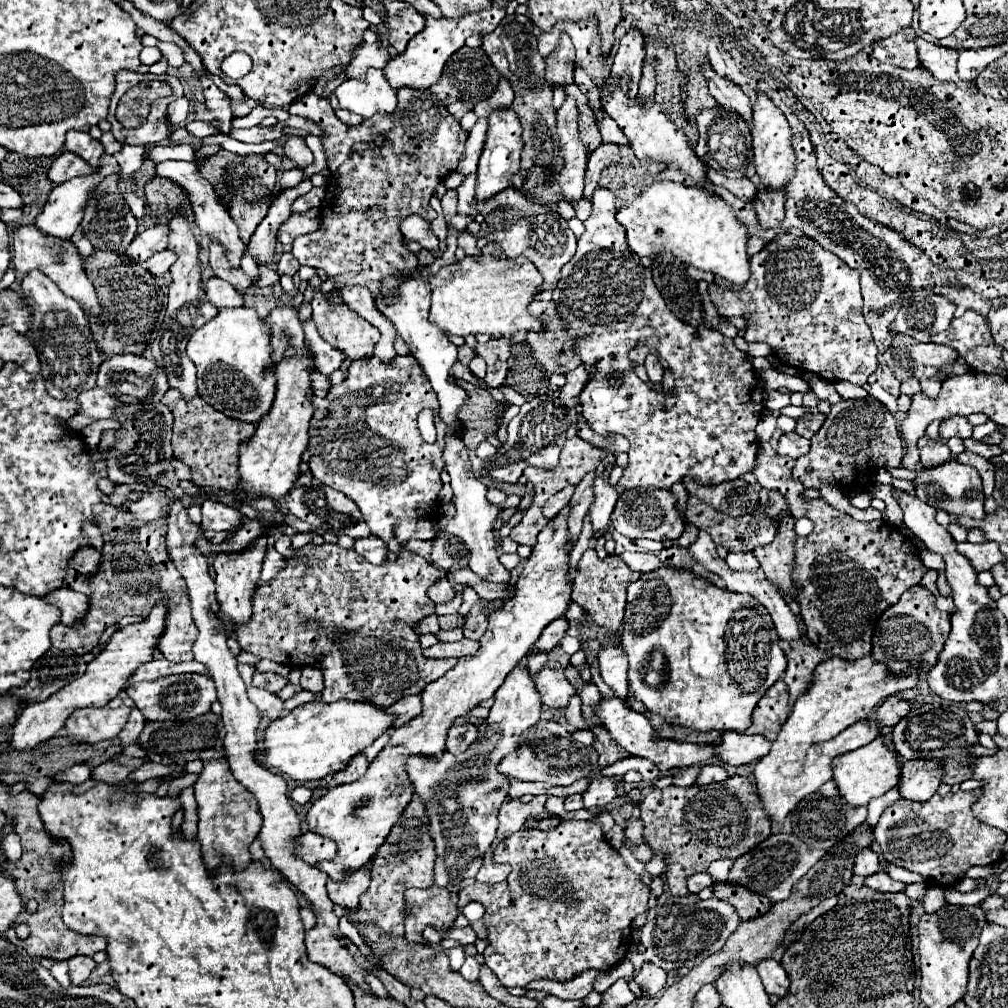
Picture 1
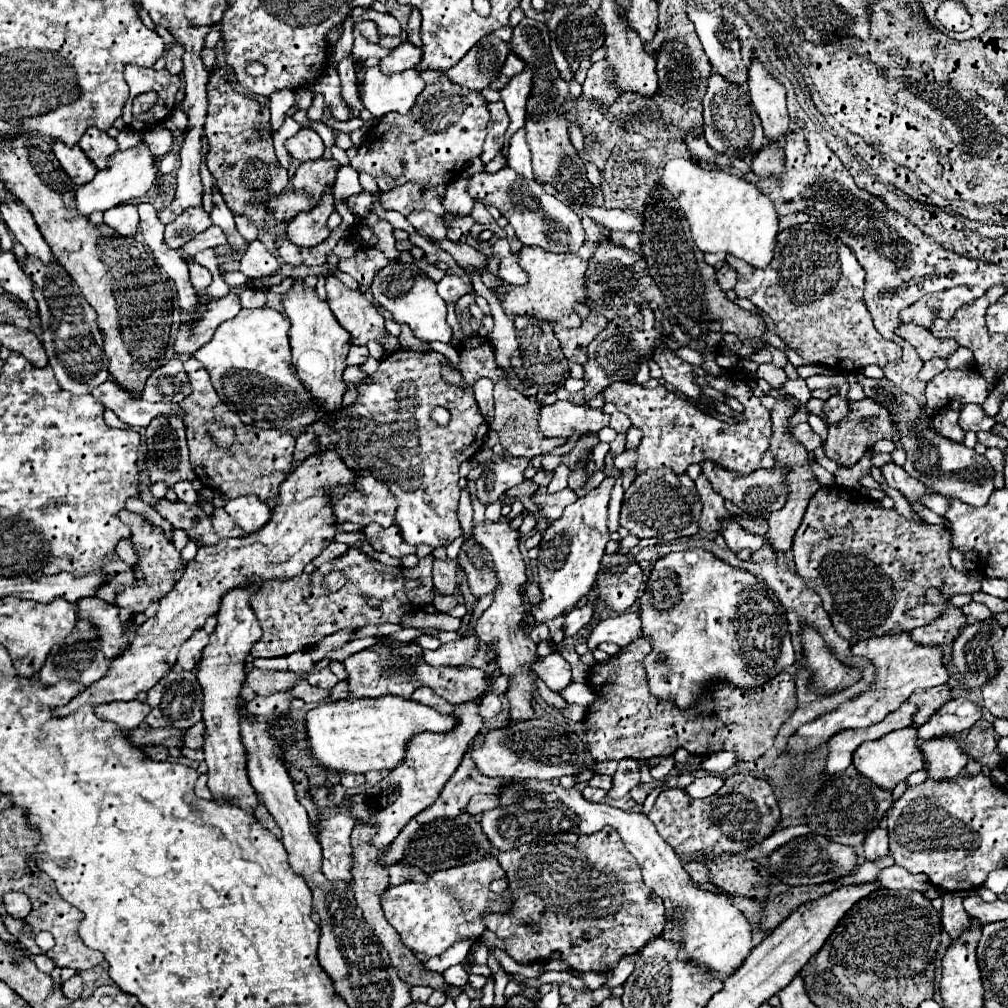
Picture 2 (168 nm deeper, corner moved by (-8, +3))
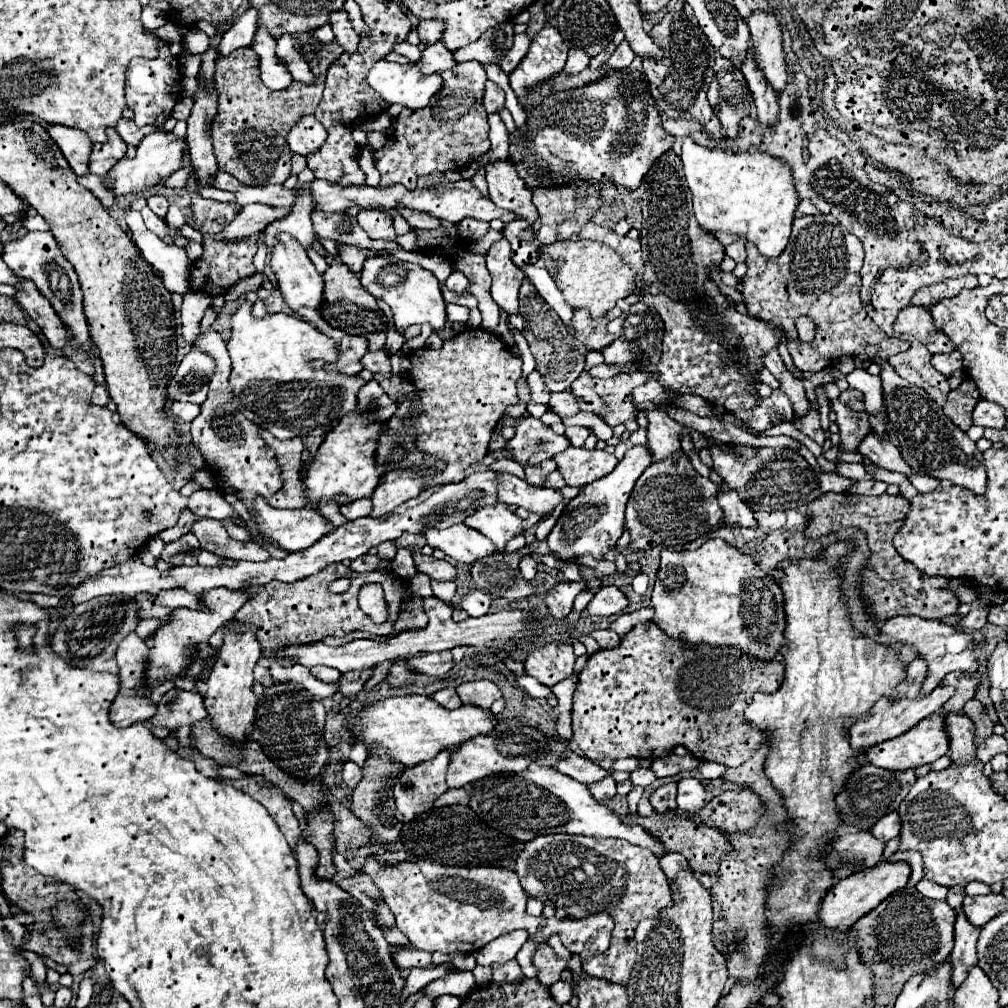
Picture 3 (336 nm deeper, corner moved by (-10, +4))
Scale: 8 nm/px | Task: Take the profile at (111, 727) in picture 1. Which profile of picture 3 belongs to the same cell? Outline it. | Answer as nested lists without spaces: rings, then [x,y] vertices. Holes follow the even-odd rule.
[[[119,695],[111,705],[111,721],[117,727],[129,727],[139,721],[147,721],[157,713],[157,705],[143,695]]]

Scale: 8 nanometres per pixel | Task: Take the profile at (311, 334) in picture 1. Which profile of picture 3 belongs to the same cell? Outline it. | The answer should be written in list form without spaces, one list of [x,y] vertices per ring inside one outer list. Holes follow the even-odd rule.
[[[385,349],[381,351],[369,351],[363,357],[363,367],[373,371],[373,373],[381,373],[383,377],[393,377],[391,373],[391,363],[389,363],[389,353]]]

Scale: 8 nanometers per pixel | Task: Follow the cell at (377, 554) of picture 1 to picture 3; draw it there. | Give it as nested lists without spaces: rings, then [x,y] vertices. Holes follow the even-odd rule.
[[[405,533],[405,537],[399,537],[397,541],[395,541],[395,545],[397,547],[407,547],[407,549],[411,549],[411,551],[419,551],[421,549],[421,553],[425,553],[425,555],[431,555],[433,553],[433,549],[427,545],[427,541],[425,541],[425,535],[411,535],[411,533]]]

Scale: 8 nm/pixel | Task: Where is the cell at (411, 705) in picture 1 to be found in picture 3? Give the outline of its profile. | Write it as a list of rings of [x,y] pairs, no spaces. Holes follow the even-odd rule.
[[[441,689],[441,691],[437,691],[437,693],[433,695],[433,699],[435,699],[439,705],[443,705],[445,709],[457,709],[457,707],[463,705],[455,689]]]

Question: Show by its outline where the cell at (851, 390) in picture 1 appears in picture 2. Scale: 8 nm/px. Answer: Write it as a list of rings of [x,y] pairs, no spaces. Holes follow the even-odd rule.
[[[857,372],[857,382],[863,386],[863,392],[867,398],[873,398],[875,402],[879,400],[881,406],[885,406],[895,422],[895,428],[899,430],[899,442],[903,444],[907,452],[907,462],[905,462],[905,472],[919,482],[923,482],[929,490],[953,500],[967,502],[971,506],[985,506],[993,488],[993,468],[989,460],[981,454],[977,454],[971,448],[965,448],[963,444],[957,442],[947,442],[947,438],[939,438],[935,430],[931,430],[931,424],[927,420],[921,420],[921,404],[909,396],[897,390],[887,378],[883,380],[873,380]]]

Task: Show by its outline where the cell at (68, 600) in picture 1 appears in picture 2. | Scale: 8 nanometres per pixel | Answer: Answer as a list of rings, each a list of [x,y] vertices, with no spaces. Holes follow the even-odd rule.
[[[95,596],[81,598],[77,602],[77,620],[87,620],[99,636],[99,650],[105,658],[115,658],[121,648],[127,648],[129,642],[123,640],[123,628],[119,612],[113,604],[103,602]]]

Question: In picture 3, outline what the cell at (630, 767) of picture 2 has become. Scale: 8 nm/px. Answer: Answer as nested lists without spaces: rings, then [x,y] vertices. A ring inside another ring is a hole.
[[[635,769],[635,771],[631,773],[631,777],[629,777],[629,779],[633,781],[633,785],[647,787],[647,785],[651,785],[657,777],[655,777],[655,773],[653,773],[651,769]]]

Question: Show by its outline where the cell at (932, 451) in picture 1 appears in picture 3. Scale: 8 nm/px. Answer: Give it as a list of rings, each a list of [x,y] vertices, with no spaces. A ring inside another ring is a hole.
[[[965,377],[963,383],[955,391],[949,393],[943,411],[949,415],[949,419],[961,431],[967,431],[973,425],[971,413],[973,413],[973,407],[977,405],[979,399],[981,399],[981,395],[979,395],[979,389],[977,389],[975,381],[971,377]]]

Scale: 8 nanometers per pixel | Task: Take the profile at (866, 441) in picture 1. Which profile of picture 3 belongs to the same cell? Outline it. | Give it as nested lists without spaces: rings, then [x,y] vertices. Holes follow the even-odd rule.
[[[833,399],[831,409],[837,413],[837,425],[839,425],[839,443],[843,451],[857,451],[857,445],[865,437],[865,433],[871,433],[869,429],[869,415],[865,411],[851,411],[843,401]]]

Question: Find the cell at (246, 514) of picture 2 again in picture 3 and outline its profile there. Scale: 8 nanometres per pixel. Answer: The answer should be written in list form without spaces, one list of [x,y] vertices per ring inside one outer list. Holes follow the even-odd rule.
[[[257,497],[253,521],[261,533],[273,537],[285,551],[301,551],[331,533],[329,521],[317,509],[275,509]]]

